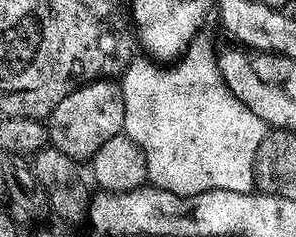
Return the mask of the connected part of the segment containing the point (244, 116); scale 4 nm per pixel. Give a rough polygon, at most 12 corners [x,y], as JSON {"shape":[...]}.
{"shape":[[193,48],[120,76],[123,132],[173,195],[253,192],[267,126]]}

